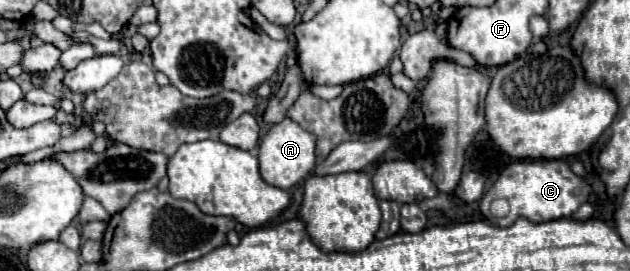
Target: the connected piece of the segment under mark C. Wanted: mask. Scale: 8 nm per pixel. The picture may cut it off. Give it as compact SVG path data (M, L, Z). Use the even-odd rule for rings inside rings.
M522 159L506 166L494 186L484 194L480 202L482 214L496 226L510 226L516 218L528 218L530 222L548 222L552 218L572 216L592 194L590 184L576 176L565 160ZM494 198L506 198L510 212L506 218L492 218L490 202Z

